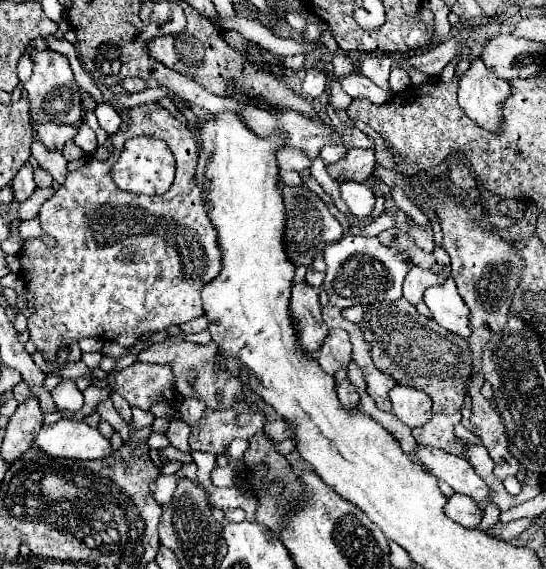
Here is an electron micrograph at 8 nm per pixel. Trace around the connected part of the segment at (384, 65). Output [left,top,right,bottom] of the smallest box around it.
[359,54,399,92]

